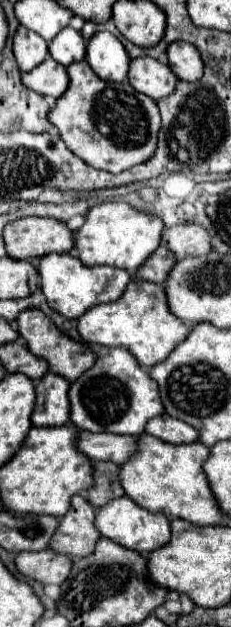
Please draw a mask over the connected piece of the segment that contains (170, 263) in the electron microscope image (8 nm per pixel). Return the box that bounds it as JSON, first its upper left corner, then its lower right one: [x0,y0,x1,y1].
[138,244,176,284]

